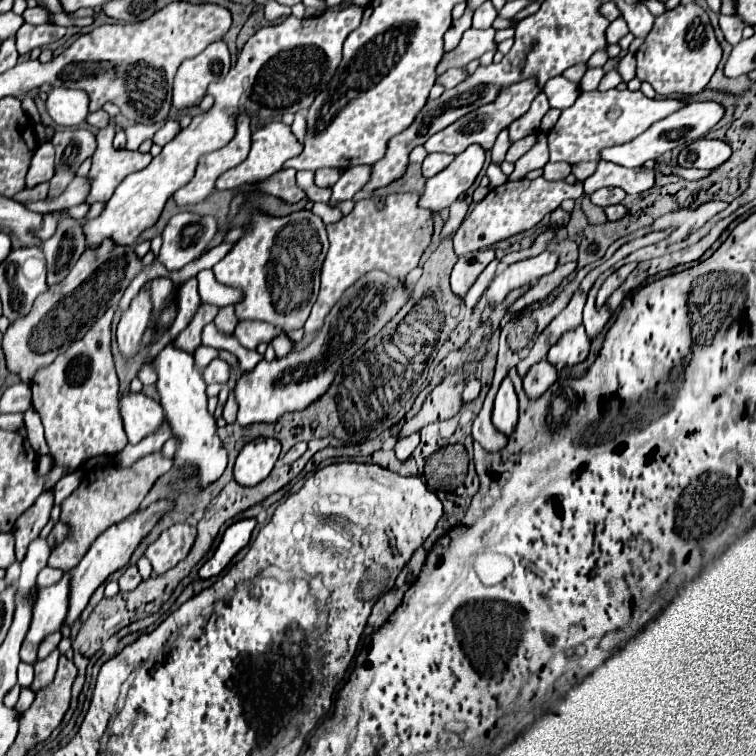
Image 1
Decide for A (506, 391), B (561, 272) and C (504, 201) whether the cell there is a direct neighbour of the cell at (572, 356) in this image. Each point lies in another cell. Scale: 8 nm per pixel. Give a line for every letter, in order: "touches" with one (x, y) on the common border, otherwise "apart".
A: apart
B: apart
C: apart

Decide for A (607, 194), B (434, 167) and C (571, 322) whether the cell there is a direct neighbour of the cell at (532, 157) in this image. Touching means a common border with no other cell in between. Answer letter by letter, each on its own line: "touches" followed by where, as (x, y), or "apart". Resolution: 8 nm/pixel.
A: apart
B: apart
C: apart

